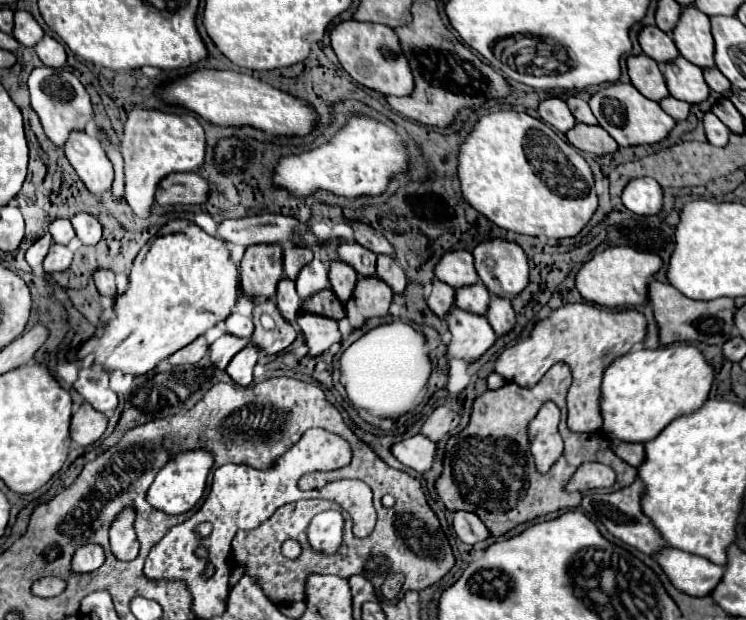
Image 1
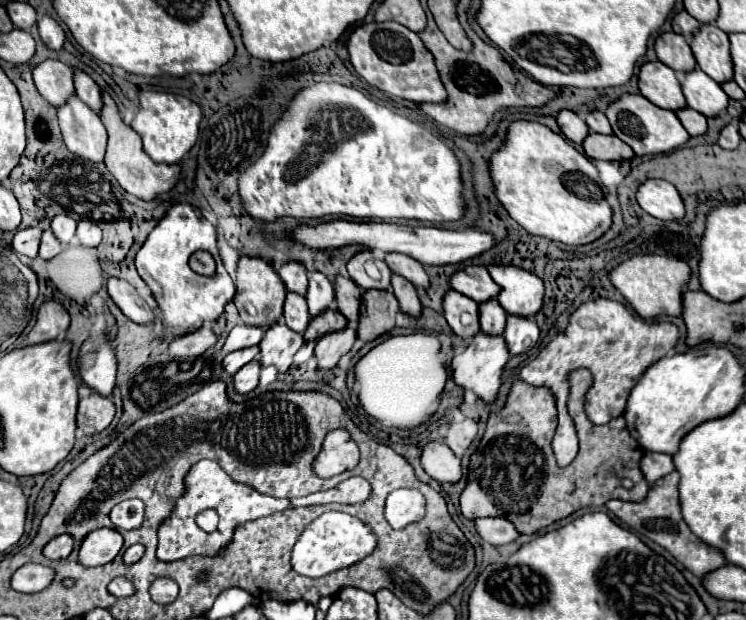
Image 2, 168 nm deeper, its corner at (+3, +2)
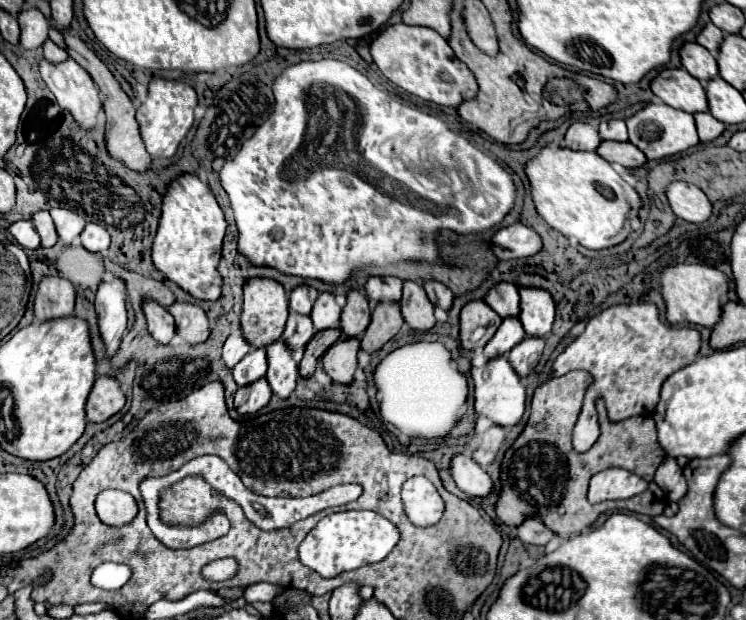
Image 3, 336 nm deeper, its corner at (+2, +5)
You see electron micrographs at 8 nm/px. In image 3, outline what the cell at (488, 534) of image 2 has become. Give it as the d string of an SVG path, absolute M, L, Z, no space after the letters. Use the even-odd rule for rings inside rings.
M527 520L525 524L521 524L521 528L517 528L517 536L519 536L525 544L545 546L545 544L551 542L557 534L551 532L545 524L541 524L541 520Z

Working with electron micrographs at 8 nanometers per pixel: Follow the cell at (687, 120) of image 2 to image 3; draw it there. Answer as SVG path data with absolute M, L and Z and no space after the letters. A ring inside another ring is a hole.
M707 112L695 114L695 122L697 122L697 130L699 130L701 142L711 142L711 140L719 138L723 134L723 130L727 128L727 124L721 124L717 118L709 116Z

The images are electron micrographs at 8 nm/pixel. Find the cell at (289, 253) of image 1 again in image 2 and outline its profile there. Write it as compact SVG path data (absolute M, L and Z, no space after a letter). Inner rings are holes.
M286 261L282 265L282 269L278 269L278 275L284 281L286 289L304 295L306 287L308 287L308 279L306 279L308 271L306 271L306 267L304 267L302 261Z

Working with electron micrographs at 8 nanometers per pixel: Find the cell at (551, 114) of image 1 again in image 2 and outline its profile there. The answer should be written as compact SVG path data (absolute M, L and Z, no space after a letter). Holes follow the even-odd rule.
M562 109L558 115L556 115L556 121L558 121L558 127L560 131L576 145L580 145L584 141L584 137L588 135L588 125L574 113L574 111L568 111L568 109Z

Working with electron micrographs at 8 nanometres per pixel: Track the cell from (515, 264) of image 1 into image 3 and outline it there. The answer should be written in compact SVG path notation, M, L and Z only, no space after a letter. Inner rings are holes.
M519 288L521 294L521 324L527 336L543 338L551 332L555 320L555 302L549 292L539 288Z

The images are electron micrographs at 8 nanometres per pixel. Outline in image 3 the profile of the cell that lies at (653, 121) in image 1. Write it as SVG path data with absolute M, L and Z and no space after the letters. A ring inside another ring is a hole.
M663 102L645 106L641 112L637 112L633 118L627 120L627 128L629 128L629 142L635 144L639 150L643 150L649 160L669 158L699 144L695 118L689 112L671 108Z

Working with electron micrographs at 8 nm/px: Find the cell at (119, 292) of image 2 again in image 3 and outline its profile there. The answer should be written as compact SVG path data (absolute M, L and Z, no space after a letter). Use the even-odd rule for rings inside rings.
M145 302L143 312L147 316L149 332L159 344L169 344L175 336L175 320L173 316L159 304L155 302Z

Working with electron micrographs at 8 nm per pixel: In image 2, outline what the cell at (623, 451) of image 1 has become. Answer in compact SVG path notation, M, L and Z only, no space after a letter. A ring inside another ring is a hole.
M644 451L642 459L640 459L640 469L646 477L646 481L651 485L664 473L670 473L674 469L672 459L664 453L652 453L652 451Z

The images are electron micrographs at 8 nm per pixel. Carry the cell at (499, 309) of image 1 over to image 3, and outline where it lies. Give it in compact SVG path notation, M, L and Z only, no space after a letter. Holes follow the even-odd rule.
M525 338L521 344L517 344L517 348L513 348L513 352L509 354L509 362L513 366L513 370L521 376L527 378L533 368L537 366L539 358L543 356L543 348L545 348L545 340L537 340L537 338Z

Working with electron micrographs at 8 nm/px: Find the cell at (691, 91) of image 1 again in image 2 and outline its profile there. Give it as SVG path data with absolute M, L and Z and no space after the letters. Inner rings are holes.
M698 67L680 77L680 87L688 107L696 109L706 117L718 115L728 105L728 97L720 89L720 85Z

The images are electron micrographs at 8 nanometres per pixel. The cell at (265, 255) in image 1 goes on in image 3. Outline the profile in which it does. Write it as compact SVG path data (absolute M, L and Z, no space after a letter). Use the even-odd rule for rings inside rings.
M251 278L251 280L247 280L247 284L243 288L243 296L245 296L243 314L241 314L243 338L251 344L251 348L267 348L269 344L277 342L281 338L281 332L285 330L285 322L287 322L287 316L289 316L285 290L275 280Z

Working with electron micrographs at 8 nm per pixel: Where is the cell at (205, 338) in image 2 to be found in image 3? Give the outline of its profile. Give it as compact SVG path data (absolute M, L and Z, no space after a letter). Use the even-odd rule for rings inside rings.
M173 302L169 306L171 316L177 322L177 336L189 344L199 344L209 336L209 322L205 318L205 310L197 304L189 302Z

